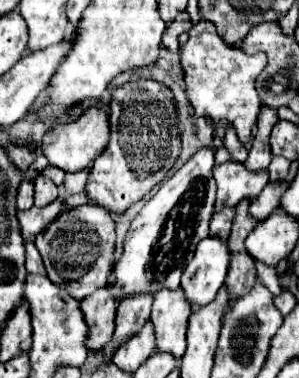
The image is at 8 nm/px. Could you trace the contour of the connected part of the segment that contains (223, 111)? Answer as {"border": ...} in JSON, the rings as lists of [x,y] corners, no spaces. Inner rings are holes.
{"border":[[[200,20],[188,30],[190,40],[182,46],[180,58],[186,72],[186,92],[194,108],[194,116],[208,116],[216,126],[216,136],[222,140],[224,130],[220,120],[234,124],[242,144],[250,140],[252,128],[260,114],[260,96],[256,90],[256,78],[266,66],[266,54],[244,54],[242,48],[230,46],[216,32],[212,22]]]}

